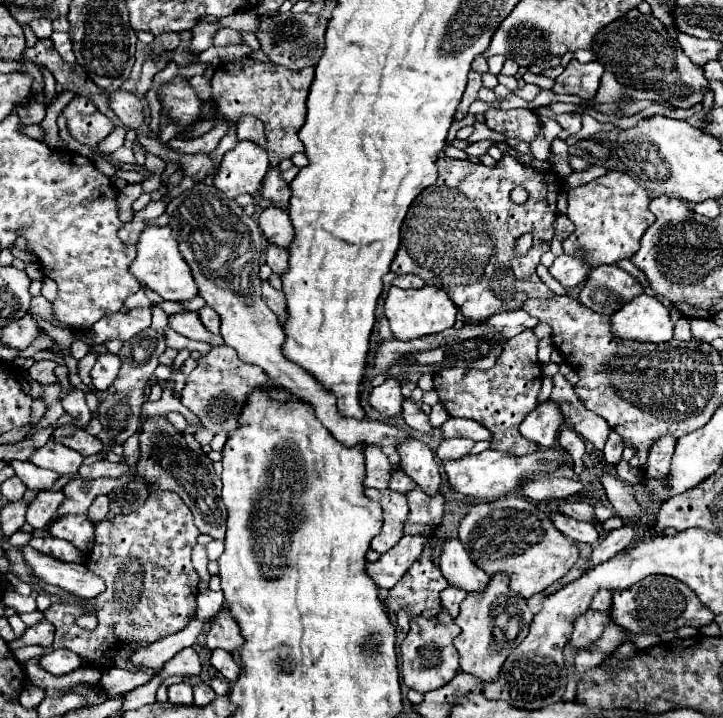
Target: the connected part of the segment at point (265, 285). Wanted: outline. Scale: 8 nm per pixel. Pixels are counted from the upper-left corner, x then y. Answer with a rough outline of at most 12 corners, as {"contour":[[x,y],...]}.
{"contour":[[262,281],[262,297],[278,315],[280,325],[288,317],[284,293]]}

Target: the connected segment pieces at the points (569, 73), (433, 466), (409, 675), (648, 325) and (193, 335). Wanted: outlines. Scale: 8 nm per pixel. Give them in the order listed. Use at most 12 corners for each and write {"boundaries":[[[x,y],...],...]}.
{"boundaries":[[[572,59],[554,93],[592,99],[604,67]],[[410,439],[398,447],[402,471],[430,497],[442,479],[432,449]],[[440,611],[414,617],[400,645],[410,689],[440,689],[458,673],[460,629]],[[642,293],[612,315],[620,339],[666,343],[674,323]],[[198,313],[170,317],[170,327],[194,341],[224,345],[210,333]]]}

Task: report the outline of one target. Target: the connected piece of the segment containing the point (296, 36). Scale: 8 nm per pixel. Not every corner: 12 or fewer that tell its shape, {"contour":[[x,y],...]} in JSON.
{"contour":[[310,13],[260,17],[272,63],[298,71],[324,53],[328,21]]}

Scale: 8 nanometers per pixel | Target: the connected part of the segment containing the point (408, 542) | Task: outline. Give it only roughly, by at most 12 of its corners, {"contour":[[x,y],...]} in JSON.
{"contour":[[406,535],[366,565],[378,589],[392,589],[420,557],[424,537]]}

